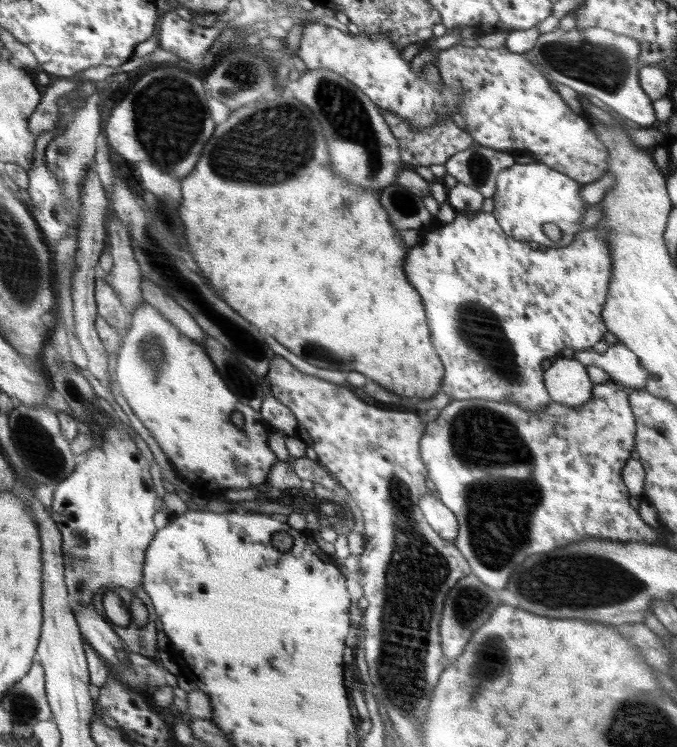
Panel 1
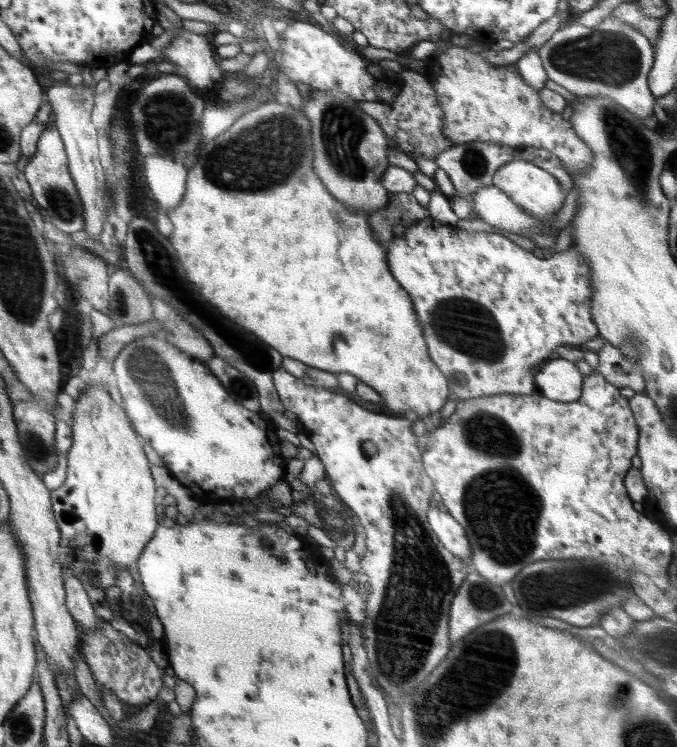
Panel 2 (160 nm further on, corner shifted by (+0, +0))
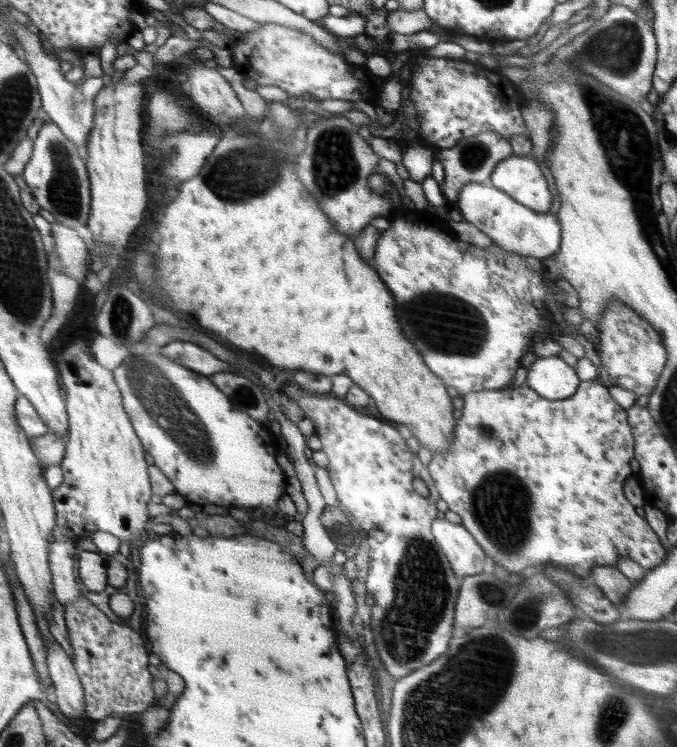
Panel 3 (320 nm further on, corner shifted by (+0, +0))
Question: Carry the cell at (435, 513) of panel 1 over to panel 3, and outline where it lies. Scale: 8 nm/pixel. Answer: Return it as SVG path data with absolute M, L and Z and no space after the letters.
M437 518L431 524L431 533L456 576L463 578L489 570L487 554L461 524Z

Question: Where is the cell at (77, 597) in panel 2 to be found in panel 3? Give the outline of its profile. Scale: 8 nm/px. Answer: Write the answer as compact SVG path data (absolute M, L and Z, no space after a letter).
M55 538L48 543L48 563L52 571L54 596L62 604L68 604L79 599L77 578L74 576L75 544L68 539Z

